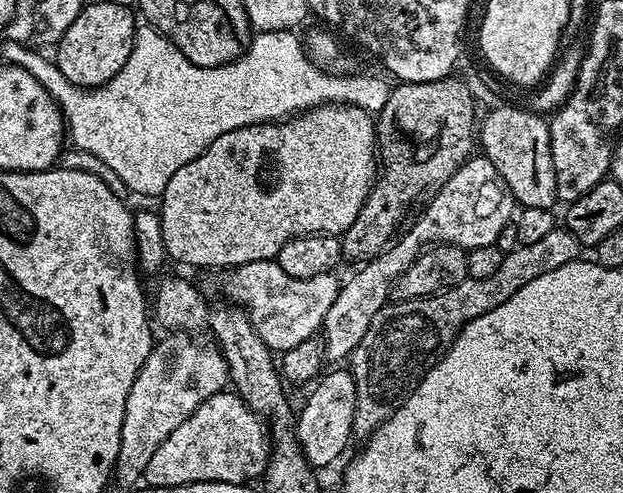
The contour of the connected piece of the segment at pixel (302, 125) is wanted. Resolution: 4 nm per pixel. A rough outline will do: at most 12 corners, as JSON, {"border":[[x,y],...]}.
{"border":[[348,103],[232,129],[160,197],[167,256],[340,237],[379,170]]}

